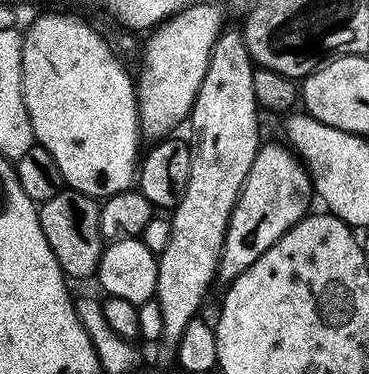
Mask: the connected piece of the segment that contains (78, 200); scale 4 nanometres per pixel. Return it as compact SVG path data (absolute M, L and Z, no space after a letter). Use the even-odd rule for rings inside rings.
M62 189L50 201L39 204L42 233L54 249L54 257L69 280L89 279L96 274L100 255L104 252L106 240L100 236L100 203L77 191Z

